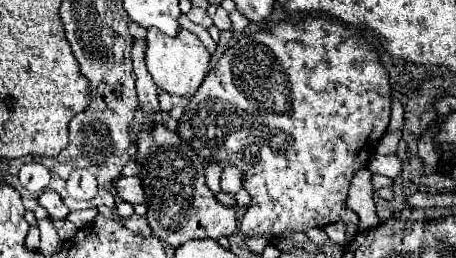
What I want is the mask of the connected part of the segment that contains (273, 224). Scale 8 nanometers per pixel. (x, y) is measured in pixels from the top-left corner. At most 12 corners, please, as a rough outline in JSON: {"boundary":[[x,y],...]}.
{"boundary":[[363,32],[241,36],[179,120],[247,236],[353,222],[391,120]]}

